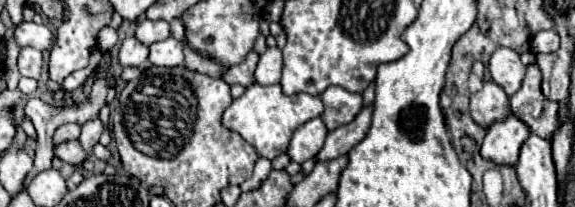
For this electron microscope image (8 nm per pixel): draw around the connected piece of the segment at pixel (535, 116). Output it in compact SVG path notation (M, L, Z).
M537 64L527 66L523 86L517 90L517 94L513 94L509 104L511 104L511 112L519 114L519 118L527 122L531 134L551 140L553 132L557 130L559 104L543 98L541 72Z

